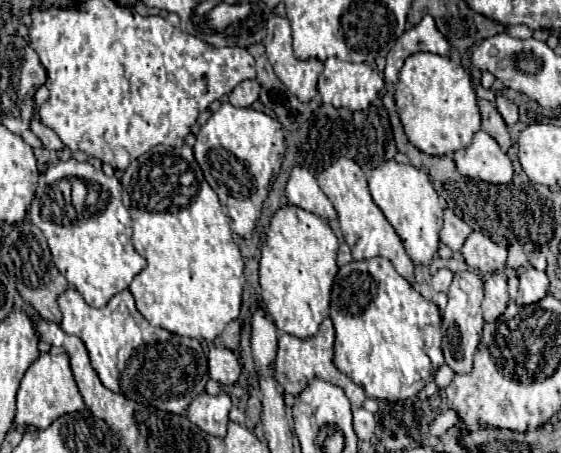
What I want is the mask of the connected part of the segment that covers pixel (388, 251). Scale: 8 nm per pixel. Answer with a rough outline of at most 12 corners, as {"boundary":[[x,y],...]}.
{"boundary":[[340,158],[318,186],[354,260],[384,256],[416,286],[414,262],[372,202],[362,168]]}

